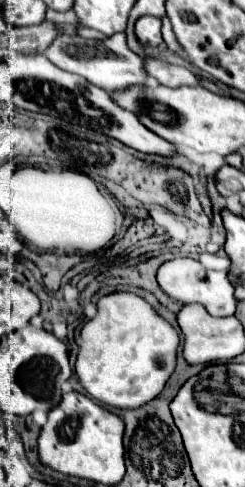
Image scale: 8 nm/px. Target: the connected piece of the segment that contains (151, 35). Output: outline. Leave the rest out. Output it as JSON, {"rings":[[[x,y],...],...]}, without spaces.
{"rings":[[[141,16],[135,22],[135,36],[143,46],[159,46],[161,38],[161,20],[155,16]]]}

